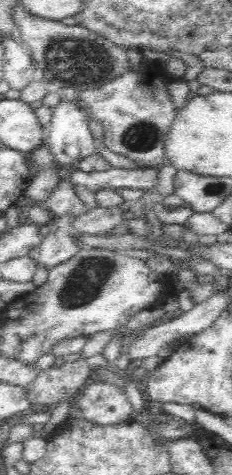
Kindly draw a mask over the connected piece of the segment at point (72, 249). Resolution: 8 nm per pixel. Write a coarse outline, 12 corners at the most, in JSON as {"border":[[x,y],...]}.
{"border":[[71,215],[52,217],[39,242],[38,264],[52,268],[78,253]]}

